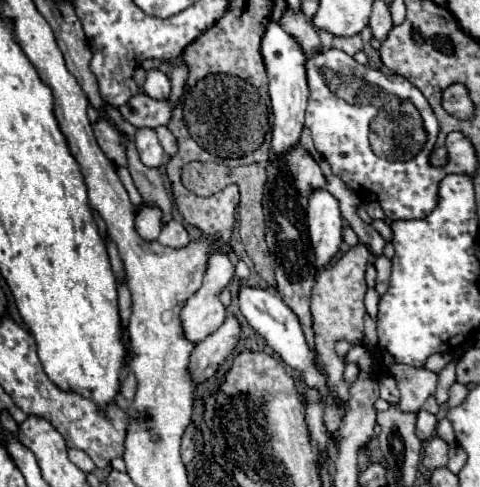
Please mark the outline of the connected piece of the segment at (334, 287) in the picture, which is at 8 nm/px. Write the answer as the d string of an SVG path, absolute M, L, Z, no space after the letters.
M357 244L349 252L345 252L333 266L325 268L313 286L313 296L311 296L311 314L313 314L313 330L315 330L315 352L319 358L319 364L325 368L329 382L337 388L339 398L345 404L345 411L349 411L348 384L343 380L343 370L345 364L339 360L335 352L335 342L337 340L347 340L349 344L361 344L363 342L363 318L365 318L365 266L369 260L371 252L367 246Z

